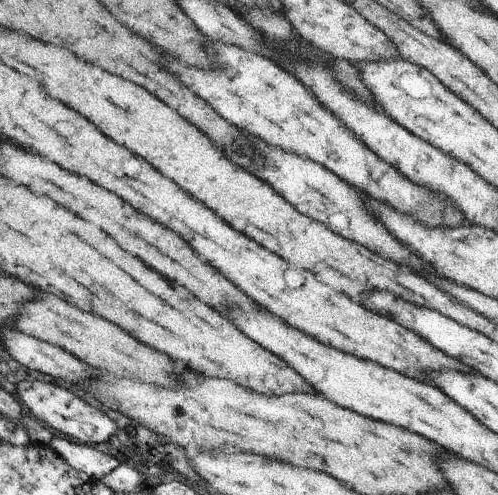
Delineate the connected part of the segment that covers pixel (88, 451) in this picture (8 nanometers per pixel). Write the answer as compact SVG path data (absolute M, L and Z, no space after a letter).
M52 436L50 448L79 471L85 472L95 479L102 479L106 474L112 472L119 464L114 456L108 456L92 446L76 444L66 438Z

